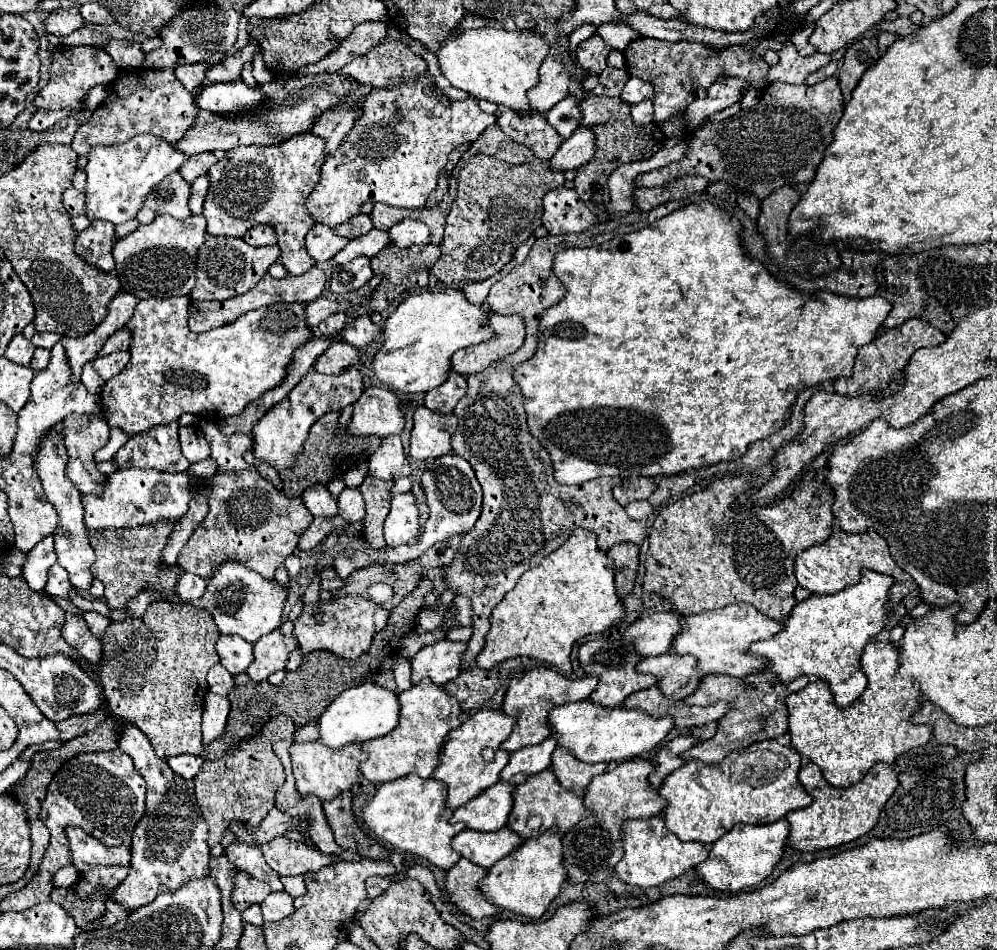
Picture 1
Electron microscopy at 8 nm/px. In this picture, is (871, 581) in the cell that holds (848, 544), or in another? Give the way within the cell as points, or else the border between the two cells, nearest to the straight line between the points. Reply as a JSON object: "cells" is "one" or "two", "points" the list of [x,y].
{"cells":"two","points":[[833,595],[858,582],[861,579],[861,572],[866,568],[893,577],[895,583],[889,590],[889,606],[892,607]]}

